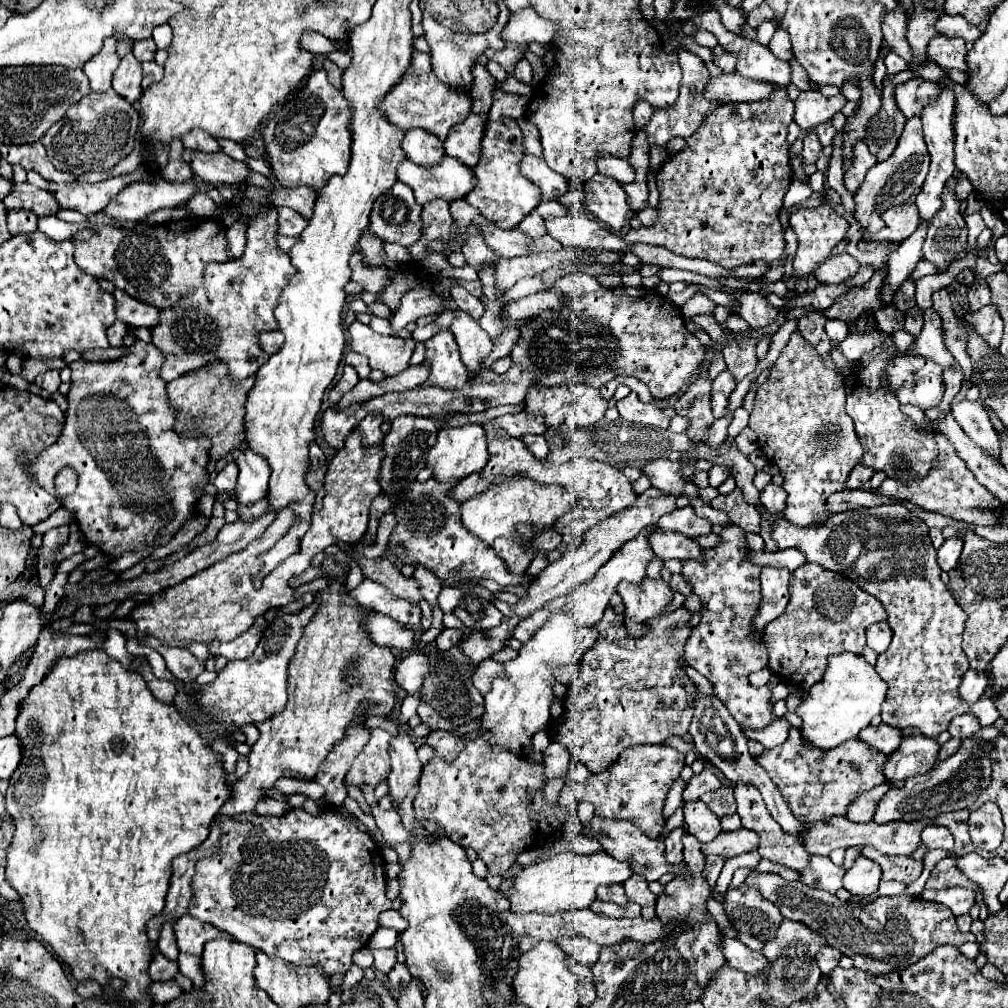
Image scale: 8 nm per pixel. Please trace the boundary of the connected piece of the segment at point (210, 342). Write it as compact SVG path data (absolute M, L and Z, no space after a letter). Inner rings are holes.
M269 207L265 215L257 215L247 229L245 253L227 263L209 263L205 267L205 283L193 295L183 297L177 305L161 311L161 321L151 329L153 345L159 347L167 361L161 377L171 381L187 371L221 359L229 365L233 379L255 375L269 355L257 343L257 331L279 329L273 315L279 305L283 287L295 275L295 267L287 253L277 247L275 225L277 213Z

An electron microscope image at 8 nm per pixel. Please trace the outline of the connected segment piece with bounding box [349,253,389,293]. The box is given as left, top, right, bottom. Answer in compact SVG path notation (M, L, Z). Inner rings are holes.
M359 253L359 255L355 255L355 257L351 259L351 263L349 263L349 265L351 265L351 281L361 283L363 289L369 291L369 293L381 291L385 279L387 279L389 269L387 269L387 267L377 267L377 269L367 267L367 265L361 263L361 259L363 259L363 255Z

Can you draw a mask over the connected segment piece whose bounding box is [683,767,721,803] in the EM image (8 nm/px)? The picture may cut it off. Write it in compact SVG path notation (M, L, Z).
M705 767L699 775L693 775L693 777L691 777L689 785L687 785L685 791L683 791L683 801L685 801L685 803L687 803L687 801L697 801L703 793L715 791L715 789L719 789L719 787L721 787L721 781L717 779L717 775L715 775L709 767Z

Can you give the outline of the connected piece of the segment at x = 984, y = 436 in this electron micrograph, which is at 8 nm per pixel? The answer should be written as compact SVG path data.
M959 401L951 407L951 413L963 431L971 437L971 441L979 445L985 455L991 455L995 461L999 461L999 435L991 425L989 415L983 411L983 405Z

